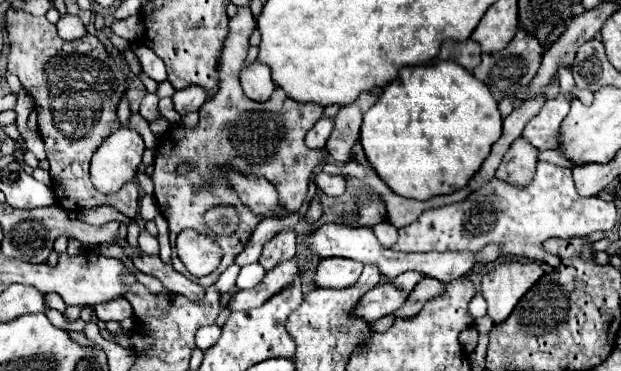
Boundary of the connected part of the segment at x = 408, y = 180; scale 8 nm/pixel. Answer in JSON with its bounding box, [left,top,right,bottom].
[360,61,502,201]

